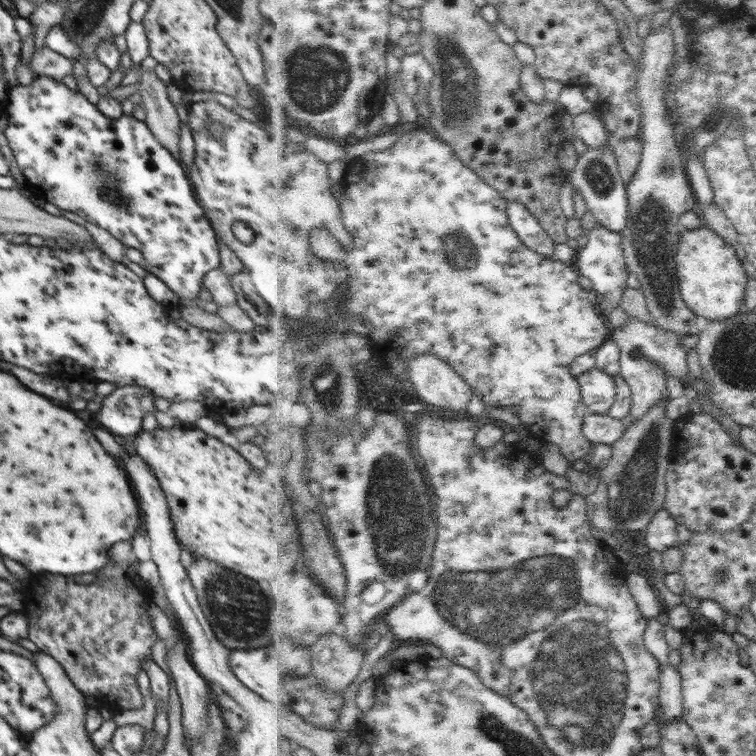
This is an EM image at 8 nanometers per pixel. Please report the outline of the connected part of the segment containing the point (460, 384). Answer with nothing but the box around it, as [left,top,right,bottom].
[406,354,474,412]

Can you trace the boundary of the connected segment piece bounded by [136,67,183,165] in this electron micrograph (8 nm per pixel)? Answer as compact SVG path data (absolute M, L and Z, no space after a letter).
M140 67L138 74L137 94L142 97L146 118L144 122L158 139L160 144L168 150L183 165L180 153L180 117L177 108L172 105L166 84L158 78L154 71Z

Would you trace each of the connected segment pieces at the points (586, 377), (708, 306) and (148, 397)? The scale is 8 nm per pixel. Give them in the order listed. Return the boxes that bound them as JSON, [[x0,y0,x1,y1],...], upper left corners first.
[[579,366,618,414],[676,224,749,321],[98,386,155,436]]

